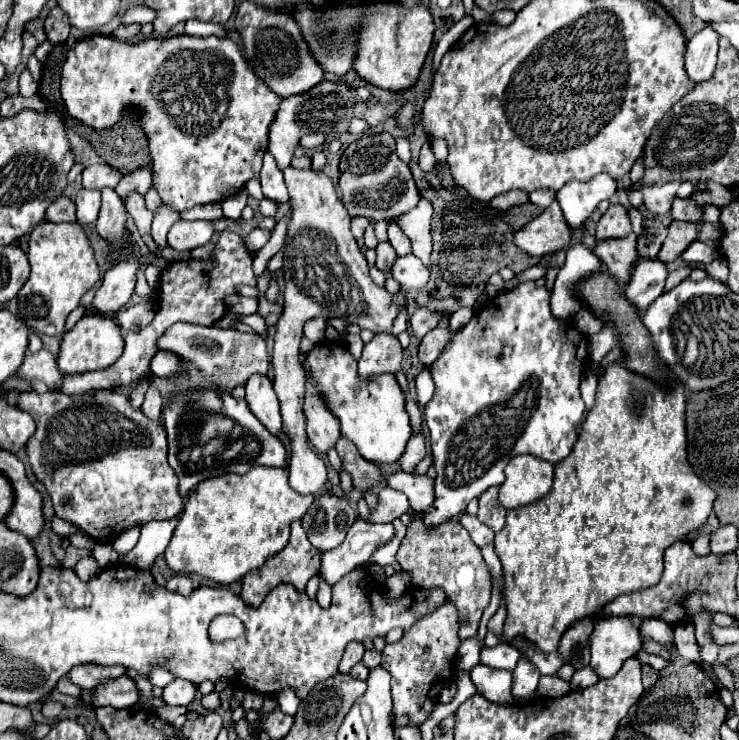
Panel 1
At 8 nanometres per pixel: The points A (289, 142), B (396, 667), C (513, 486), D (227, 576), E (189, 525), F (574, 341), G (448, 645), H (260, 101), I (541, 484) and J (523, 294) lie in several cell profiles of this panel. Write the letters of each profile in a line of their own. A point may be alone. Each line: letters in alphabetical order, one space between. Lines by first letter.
A
B G
C I
D E
F J
H

